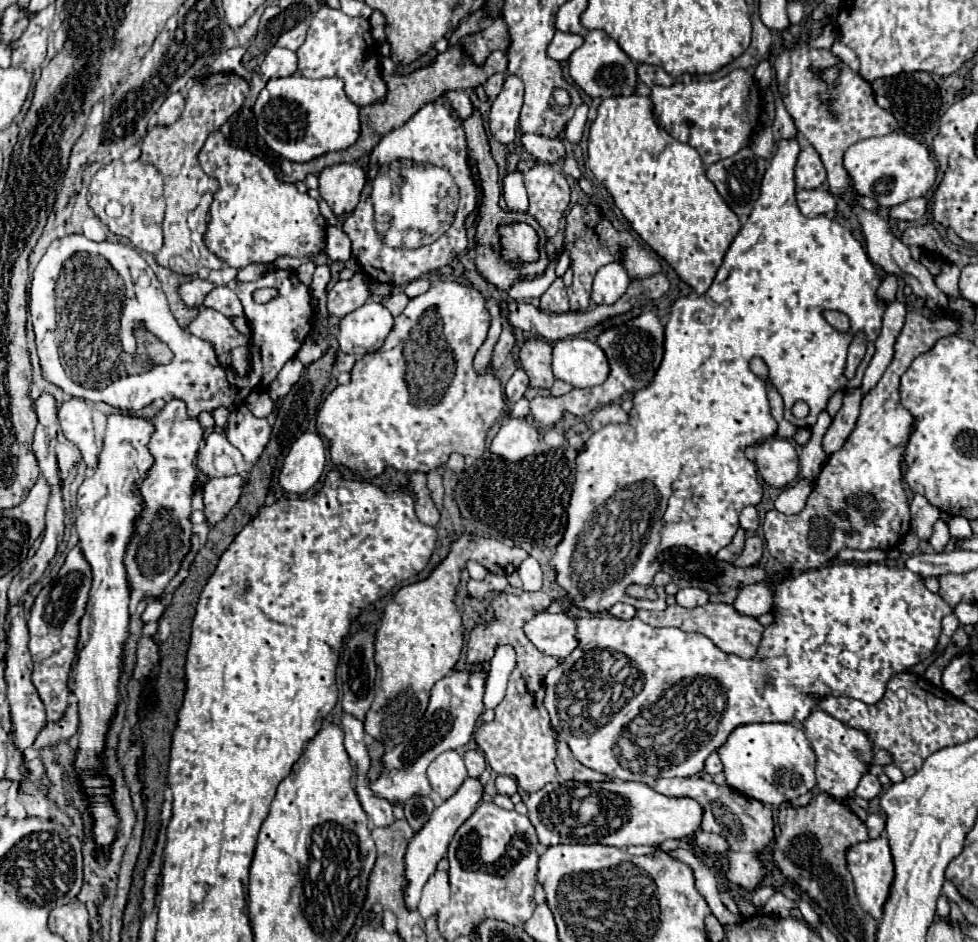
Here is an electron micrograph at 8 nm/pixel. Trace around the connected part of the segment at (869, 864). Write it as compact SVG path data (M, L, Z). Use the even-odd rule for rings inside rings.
M882 834L876 840L868 840L866 844L856 844L846 854L846 860L848 860L848 868L852 872L856 894L860 898L862 908L866 908L866 912L874 920L880 920L882 908L890 896L890 884L894 882L894 858L892 858L892 852L888 846L888 838Z

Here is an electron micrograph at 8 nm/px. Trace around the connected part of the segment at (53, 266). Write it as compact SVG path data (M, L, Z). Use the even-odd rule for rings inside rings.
M80 234L54 240L46 250L46 254L42 256L40 264L36 266L28 292L30 296L28 308L34 326L36 352L40 358L42 376L44 380L62 388L70 396L84 398L90 402L106 402L122 412L142 410L148 404L152 404L156 398L164 398L166 402L170 402L172 398L182 400L188 408L190 418L198 418L202 412L212 414L220 406L232 412L234 408L242 406L252 392L266 392L270 388L282 366L290 358L294 358L296 352L300 350L302 340L310 332L310 318L312 318L310 292L298 280L294 270L270 270L260 280L236 282L235 292L242 302L245 317L249 320L252 329L250 370L246 372L246 376L240 376L232 366L224 368L210 342L192 336L190 332L186 332L186 328L182 328L176 322L176 318L168 308L160 282L156 280L152 268L144 262L144 258L134 248L120 242L92 242ZM266 286L278 288L280 292L278 298L272 298L266 304L248 302L254 300L252 298L254 288L266 288Z

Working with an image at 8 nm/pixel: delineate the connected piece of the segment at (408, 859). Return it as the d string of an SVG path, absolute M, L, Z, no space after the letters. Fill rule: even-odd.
M466 778L464 784L458 788L458 792L448 798L442 806L438 806L430 820L410 838L408 842L408 848L406 848L406 854L404 854L404 876L406 876L406 888L404 888L404 904L408 910L416 910L418 908L418 902L420 902L420 894L422 894L422 888L424 884L428 882L428 878L436 872L436 866L438 862L446 856L448 852L448 846L450 846L450 840L452 836L456 834L456 830L466 822L466 818L476 810L478 802L482 798L482 784L480 780L476 778Z

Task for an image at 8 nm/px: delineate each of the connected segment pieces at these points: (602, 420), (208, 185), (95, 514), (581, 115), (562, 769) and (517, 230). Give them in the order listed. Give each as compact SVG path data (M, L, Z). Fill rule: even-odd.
M612 402L612 404L606 404L598 410L594 410L594 416L590 420L590 430L598 432L606 424L618 424L618 422L626 422L626 420L628 420L628 414L620 408L620 404Z
M214 74L214 76L206 76L202 82L194 84L186 96L186 108L182 112L182 116L172 124L172 126L154 126L144 138L142 138L142 156L140 162L146 164L156 164L158 170L164 174L164 198L166 198L166 216L164 216L164 246L162 250L156 254L156 262L176 274L186 274L186 276L194 276L198 272L198 268L206 266L210 270L220 270L222 268L222 260L212 254L204 242L206 236L206 212L210 210L212 198L218 190L218 182L208 176L200 162L198 162L198 152L202 150L206 138L210 136L210 132L218 130L234 112L238 112L244 104L248 96L248 84L244 78L236 76L236 74Z
M122 414L108 416L104 448L98 460L98 468L94 476L84 480L78 490L78 508L76 508L76 534L80 540L80 550L86 562L92 568L92 588L88 594L86 612L80 618L80 636L76 662L70 670L70 692L78 698L80 708L80 744L76 756L76 772L82 780L84 792L92 798L92 818L94 818L94 840L100 846L98 858L102 858L102 850L108 848L116 836L118 818L114 816L114 808L108 802L110 780L104 776L96 776L100 768L100 752L104 748L104 734L108 730L108 722L114 714L118 702L118 678L120 678L120 662L122 662L122 646L128 636L128 602L130 588L126 580L126 570L122 564L122 556L126 552L126 540L130 540L130 532L134 530L134 520L142 510L142 500L136 492L138 480L146 478L150 464L154 462L146 444L154 426L144 418L130 418Z
M580 104L574 112L574 118L568 122L566 126L566 138L572 142L572 144L578 144L580 138L582 138L582 128L586 124L586 116L588 116L588 106L586 104Z
M558 740L558 756L556 756L556 768L558 768L558 776L562 780L572 780L572 782L584 782L584 784L590 784L590 782L608 782L610 778L606 774L600 774L600 772L594 772L586 766L582 766L574 754L570 752L568 744L564 740Z
M528 224L500 226L500 246L504 260L534 262L538 258L538 234Z

